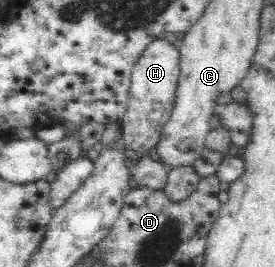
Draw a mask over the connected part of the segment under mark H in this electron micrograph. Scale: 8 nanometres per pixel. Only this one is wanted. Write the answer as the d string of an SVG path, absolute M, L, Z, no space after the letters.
M164 36L149 42L140 58L136 60L130 80L126 110L119 121L121 138L124 140L125 149L148 155L158 144L164 125L169 121L175 107L179 83L178 45L170 44Z

